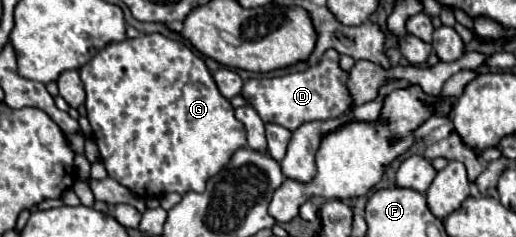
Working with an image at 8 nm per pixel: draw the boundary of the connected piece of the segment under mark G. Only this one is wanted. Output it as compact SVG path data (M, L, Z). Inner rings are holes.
M143 34L135 40L123 40L119 44L109 44L107 48L99 50L93 60L89 64L85 64L81 70L81 80L83 80L83 86L85 86L85 92L87 92L87 118L91 122L91 128L93 128L93 138L99 146L99 152L101 152L101 160L109 172L111 178L115 178L121 186L129 188L133 194L141 196L141 198L159 198L167 192L177 192L177 194L185 194L185 192L203 192L205 190L205 184L211 176L215 176L229 160L231 156L235 154L235 150L243 148L245 146L245 128L243 124L235 118L233 114L233 106L229 104L227 98L221 96L221 92L217 90L215 86L215 80L211 78L205 62L193 52L189 50L183 42L175 42L175 40L169 40L161 34Z

